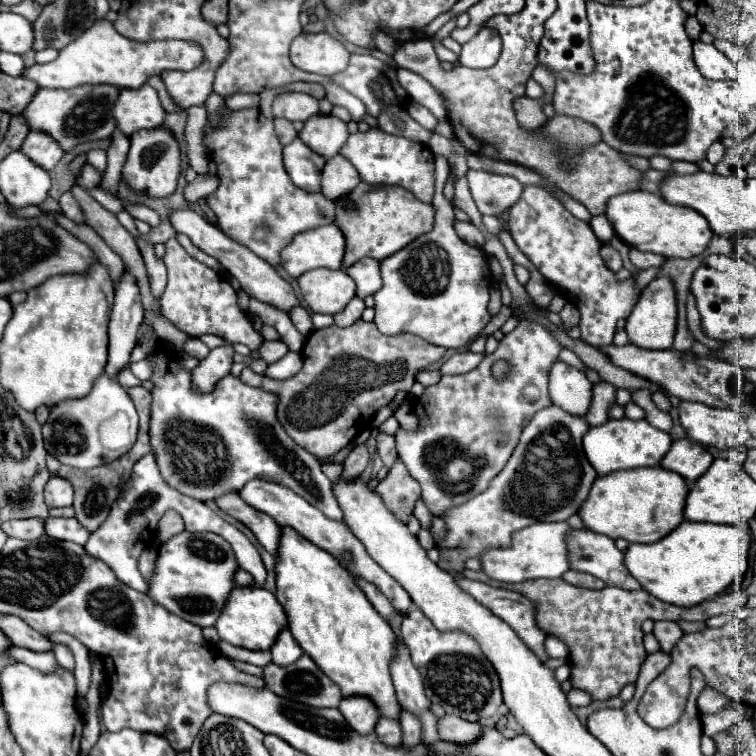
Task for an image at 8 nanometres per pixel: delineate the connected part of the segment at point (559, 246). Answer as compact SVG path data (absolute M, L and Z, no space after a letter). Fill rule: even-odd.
M526 186L518 204L510 208L508 228L518 248L542 272L542 276L580 310L582 340L592 346L612 344L618 320L626 318L636 304L640 292L634 278L618 282L600 258L600 240L594 236L588 222L574 218L564 206L544 188Z

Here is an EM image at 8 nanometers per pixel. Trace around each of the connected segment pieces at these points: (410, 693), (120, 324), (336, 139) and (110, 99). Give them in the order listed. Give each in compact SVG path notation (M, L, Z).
M398 644L398 656L390 666L396 696L404 710L414 712L414 716L422 722L422 742L434 744L440 736L436 732L438 718L430 710L430 700L424 694L422 678L416 666L410 660L410 652L404 644Z
M124 272L116 284L116 298L110 314L108 326L108 364L106 374L116 378L116 374L128 366L130 352L136 346L136 332L144 320L144 308L140 300L140 290L136 278Z
M316 114L304 122L304 128L300 130L298 136L316 154L332 158L348 140L348 126L346 122L332 114Z
M78 86L72 90L38 90L36 98L22 112L30 130L52 136L64 152L78 144L106 140L116 130L112 118L112 106L120 94L114 86Z

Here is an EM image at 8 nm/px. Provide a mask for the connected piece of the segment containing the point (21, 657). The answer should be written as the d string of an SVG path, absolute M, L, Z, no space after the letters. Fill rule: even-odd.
M16 646L16 648L10 648L8 654L16 662L24 662L24 664L28 664L28 666L40 670L40 672L52 674L52 672L56 672L56 668L60 668L58 662L56 662L54 652L32 652L28 648L18 648Z

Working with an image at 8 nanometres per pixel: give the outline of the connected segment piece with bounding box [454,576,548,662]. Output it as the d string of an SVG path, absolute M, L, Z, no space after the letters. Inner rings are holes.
M456 576L454 580L476 602L484 604L494 616L508 622L508 626L514 628L514 632L520 636L520 640L524 640L524 644L540 660L544 660L544 662L548 660L548 656L544 652L546 634L536 626L534 606L532 606L532 602L528 598L524 598L518 592L510 592L510 590L504 590L504 588L492 588L492 586L484 584L484 582L468 580L464 576Z

